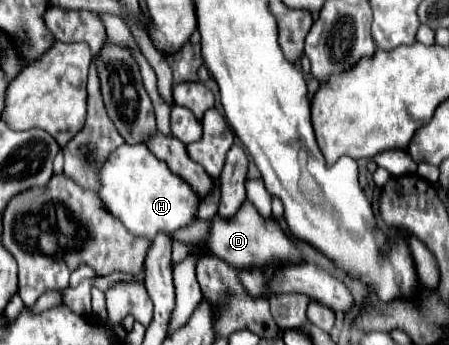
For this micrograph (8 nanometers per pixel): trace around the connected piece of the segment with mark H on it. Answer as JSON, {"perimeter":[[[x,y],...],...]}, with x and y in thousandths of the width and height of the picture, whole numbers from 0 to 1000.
{"perimeter":[[[274,417],[269,429],[252,435],[243,446],[243,464],[225,481],[220,516],[225,545],[216,551],[216,568],[225,580],[225,597],[256,638],[269,638],[269,649],[296,684],[341,696],[341,684],[350,684],[354,672],[381,678],[434,638],[443,597],[439,562],[412,522],[381,504],[372,475],[354,464],[332,429],[323,429],[323,417]]]}

